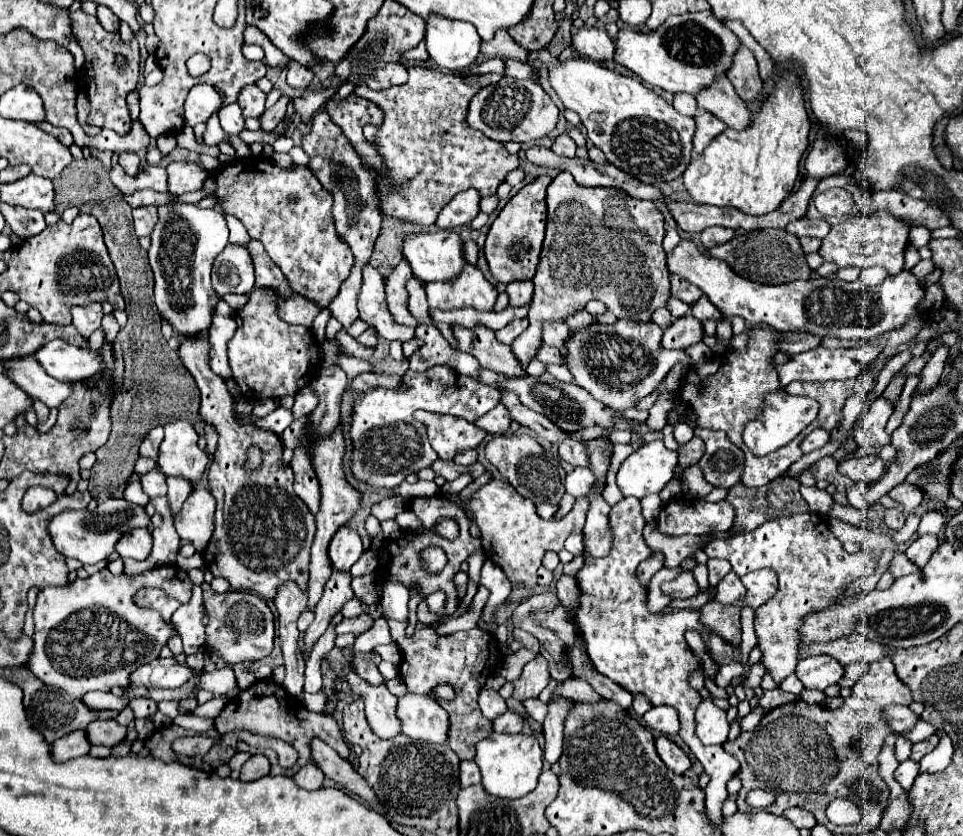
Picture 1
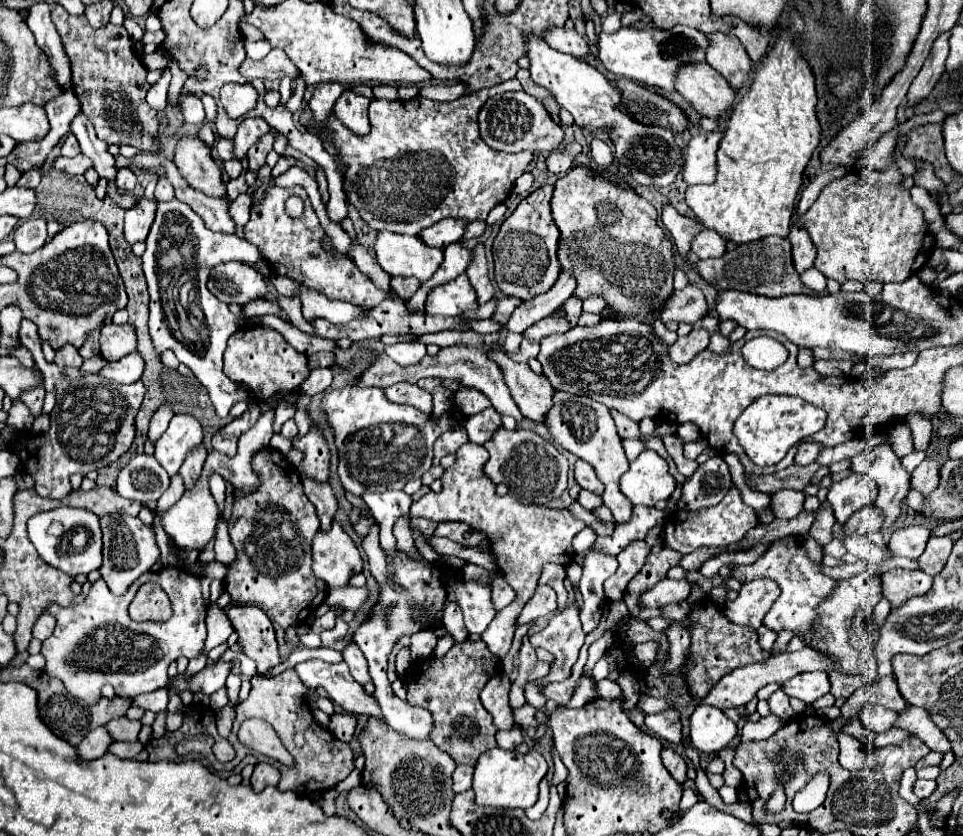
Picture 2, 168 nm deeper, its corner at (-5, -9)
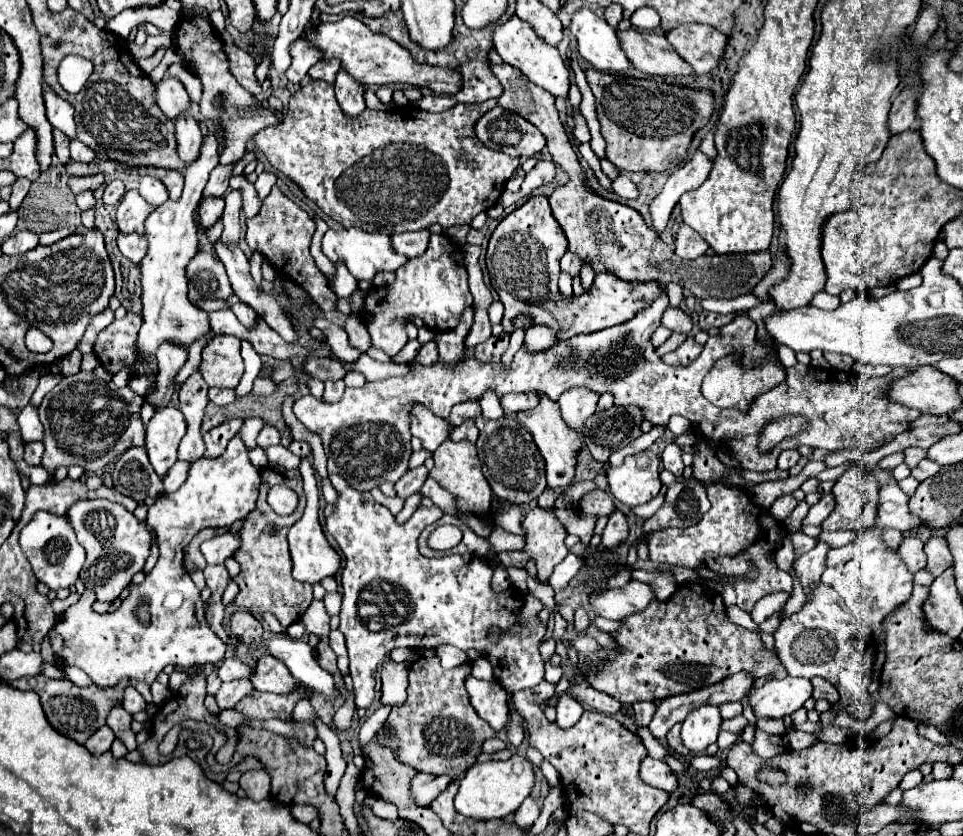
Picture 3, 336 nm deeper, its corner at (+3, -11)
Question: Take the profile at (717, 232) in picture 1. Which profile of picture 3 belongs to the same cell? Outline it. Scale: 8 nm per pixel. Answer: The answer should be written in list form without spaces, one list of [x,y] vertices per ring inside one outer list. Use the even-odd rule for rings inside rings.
[[[683,224],[675,236],[675,254],[679,258],[694,260],[703,256],[705,250],[707,250],[707,242],[693,230],[689,228],[687,224]]]

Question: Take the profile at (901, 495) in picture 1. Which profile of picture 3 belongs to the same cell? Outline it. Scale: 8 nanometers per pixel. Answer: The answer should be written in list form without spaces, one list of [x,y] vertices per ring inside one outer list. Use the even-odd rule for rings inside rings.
[[[921,460],[913,470],[911,470],[911,476],[913,478],[917,478],[919,482],[921,480],[925,480],[925,478],[929,478],[929,476],[933,476],[935,472],[939,472],[941,470],[941,464],[937,464],[937,462],[933,462],[933,460]]]

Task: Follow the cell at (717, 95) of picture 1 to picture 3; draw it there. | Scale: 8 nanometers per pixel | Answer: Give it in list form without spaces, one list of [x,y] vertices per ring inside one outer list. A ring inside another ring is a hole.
[[[629,28],[625,32],[617,30],[617,38],[627,60],[643,74],[695,74],[685,60],[675,56],[675,50],[671,50],[665,36]]]

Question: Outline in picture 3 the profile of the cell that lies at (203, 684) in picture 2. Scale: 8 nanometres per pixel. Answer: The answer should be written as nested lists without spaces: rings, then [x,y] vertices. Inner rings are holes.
[[[229,658],[229,660],[223,660],[221,668],[217,670],[219,678],[223,682],[229,682],[229,680],[239,680],[239,678],[251,678],[255,672],[255,668],[251,668],[249,664],[237,660],[237,658]]]

